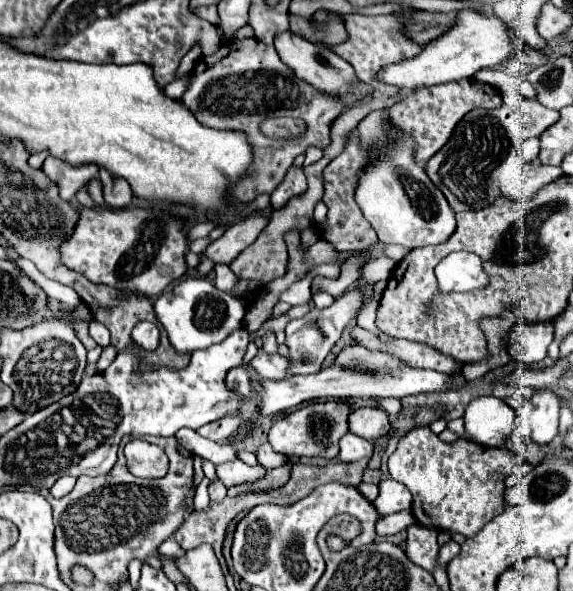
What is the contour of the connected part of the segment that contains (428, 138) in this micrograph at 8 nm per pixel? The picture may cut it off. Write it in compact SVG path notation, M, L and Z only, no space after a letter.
M459 79L443 85L433 85L433 87L421 87L417 91L411 91L403 97L403 101L395 103L391 111L391 121L399 123L403 131L411 131L417 143L417 159L419 161L429 161L451 137L455 125L475 107L485 107L485 109L497 109L501 107L501 97L497 89L489 89L487 85L481 85L477 79Z

